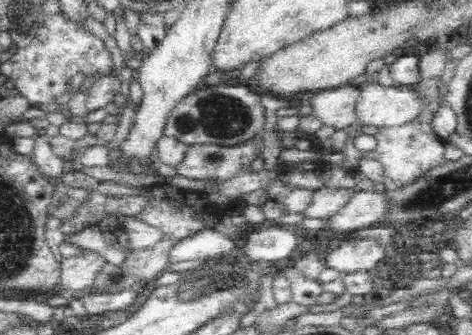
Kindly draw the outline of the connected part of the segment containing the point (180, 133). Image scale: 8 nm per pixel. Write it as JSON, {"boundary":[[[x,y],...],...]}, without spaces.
{"boundary":[[[202,85],[183,97],[180,103],[176,103],[170,111],[170,115],[164,121],[162,134],[168,137],[175,137],[178,141],[190,145],[212,144],[214,146],[232,147],[245,141],[256,138],[264,129],[264,105],[260,97],[249,85],[218,85],[210,88],[209,85]]]}

